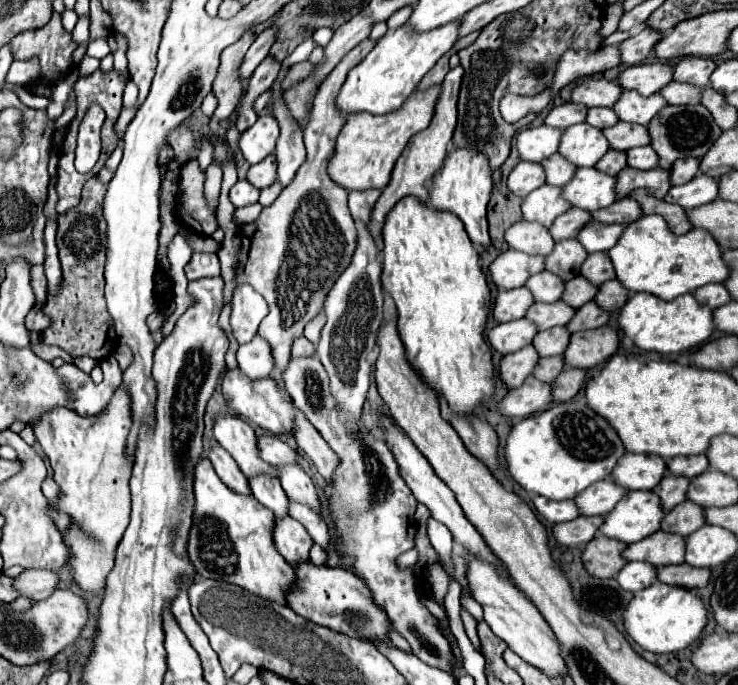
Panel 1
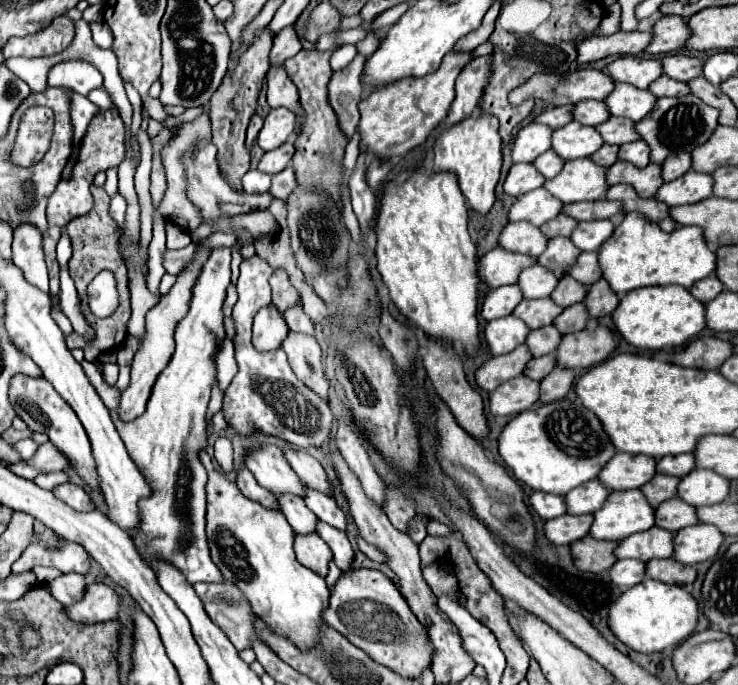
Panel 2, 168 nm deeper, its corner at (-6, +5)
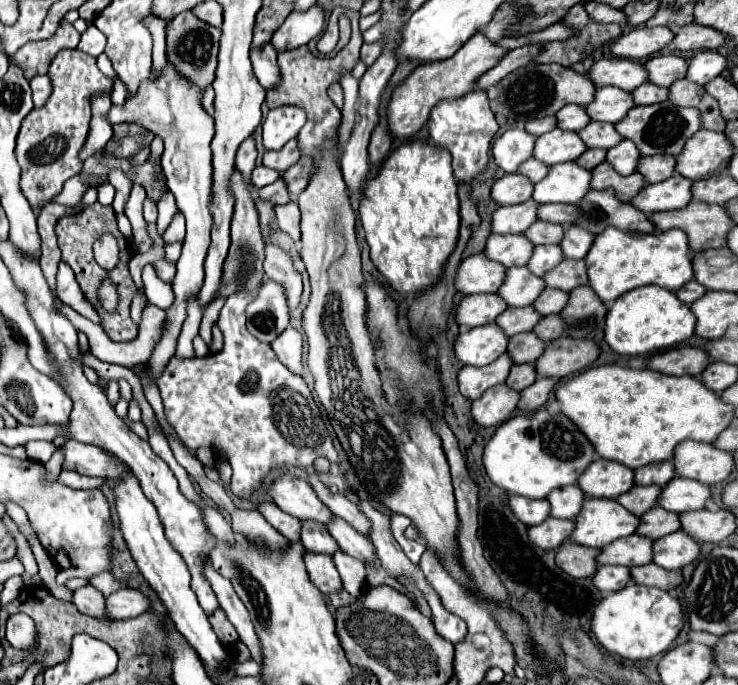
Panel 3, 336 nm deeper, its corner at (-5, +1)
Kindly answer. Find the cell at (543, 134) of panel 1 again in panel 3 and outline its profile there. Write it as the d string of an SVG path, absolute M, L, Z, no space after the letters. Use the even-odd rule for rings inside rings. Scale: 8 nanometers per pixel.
M511 127L507 129L501 137L493 141L493 161L505 171L505 173L515 173L517 167L531 157L533 147L535 147L535 135L527 133L525 129Z

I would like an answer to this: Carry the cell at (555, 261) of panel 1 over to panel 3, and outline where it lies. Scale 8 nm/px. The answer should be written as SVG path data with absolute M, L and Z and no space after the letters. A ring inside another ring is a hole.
M537 245L531 259L527 261L527 269L543 277L547 271L551 271L561 261L563 261L563 253L559 245Z

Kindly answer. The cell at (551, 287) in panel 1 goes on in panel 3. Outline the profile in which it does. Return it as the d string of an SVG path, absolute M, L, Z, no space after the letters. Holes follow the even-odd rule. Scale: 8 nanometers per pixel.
M511 267L497 293L509 307L527 307L543 289L543 279L533 275L527 267Z

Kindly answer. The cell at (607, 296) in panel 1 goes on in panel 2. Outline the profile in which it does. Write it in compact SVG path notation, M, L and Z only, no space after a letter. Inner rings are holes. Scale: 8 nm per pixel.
M600 279L594 285L590 285L584 303L586 303L588 311L590 311L590 317L598 319L602 315L612 313L616 309L616 305L620 303L620 297L612 291L610 283L606 283L604 279Z

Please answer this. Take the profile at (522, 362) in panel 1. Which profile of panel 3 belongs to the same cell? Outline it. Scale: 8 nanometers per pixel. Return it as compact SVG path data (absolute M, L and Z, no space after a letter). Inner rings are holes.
M505 355L497 357L493 363L483 365L483 367L463 367L457 373L459 381L459 391L467 399L479 399L483 391L487 391L493 385L505 383L509 371L511 371L513 361Z

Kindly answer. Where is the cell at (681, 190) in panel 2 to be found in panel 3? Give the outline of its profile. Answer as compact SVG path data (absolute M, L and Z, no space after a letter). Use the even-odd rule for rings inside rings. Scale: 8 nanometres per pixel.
M675 173L663 183L645 185L643 191L639 191L635 199L631 199L631 205L643 211L645 215L651 215L655 211L683 209L691 201L691 185L691 179L685 179L679 173Z

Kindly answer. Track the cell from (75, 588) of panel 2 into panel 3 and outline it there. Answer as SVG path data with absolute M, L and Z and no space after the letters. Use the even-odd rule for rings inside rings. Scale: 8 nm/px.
M85 585L85 587L81 587L81 589L77 589L73 593L73 605L81 613L85 613L89 617L111 621L111 617L107 615L107 609L105 609L105 597L103 597L103 593L97 591L91 585Z

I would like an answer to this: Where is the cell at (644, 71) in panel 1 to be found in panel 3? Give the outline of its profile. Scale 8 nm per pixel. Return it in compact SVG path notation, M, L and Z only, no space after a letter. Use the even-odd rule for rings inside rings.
M601 59L593 63L593 67L587 71L587 77L595 87L613 85L631 93L647 81L647 71L641 63L631 59Z

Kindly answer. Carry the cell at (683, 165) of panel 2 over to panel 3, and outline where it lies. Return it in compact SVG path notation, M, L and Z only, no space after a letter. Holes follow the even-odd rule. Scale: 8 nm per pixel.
M651 155L641 157L637 173L643 175L645 183L659 183L663 179L669 179L675 171L675 157L671 155Z

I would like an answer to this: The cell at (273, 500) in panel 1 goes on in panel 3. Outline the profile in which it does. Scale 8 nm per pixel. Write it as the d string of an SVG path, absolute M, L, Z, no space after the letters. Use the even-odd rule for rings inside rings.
M305 521L303 529L301 529L301 543L307 551L311 553L323 553L323 555L335 555L335 551L339 551L339 545L335 543L335 539L331 539L329 531L315 523L315 521Z

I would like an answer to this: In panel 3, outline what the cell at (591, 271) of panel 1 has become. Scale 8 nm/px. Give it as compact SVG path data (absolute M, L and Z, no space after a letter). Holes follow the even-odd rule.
M565 259L561 261L555 269L551 269L547 275L543 275L543 281L547 287L553 289L561 289L561 291L571 291L579 285L587 285L587 267L583 263L583 259L573 261L573 259Z

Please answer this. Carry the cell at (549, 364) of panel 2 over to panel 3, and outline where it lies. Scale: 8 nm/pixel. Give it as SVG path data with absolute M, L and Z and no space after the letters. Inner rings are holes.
M513 365L505 383L515 391L523 391L531 383L535 383L535 379L537 379L537 373L533 365Z

